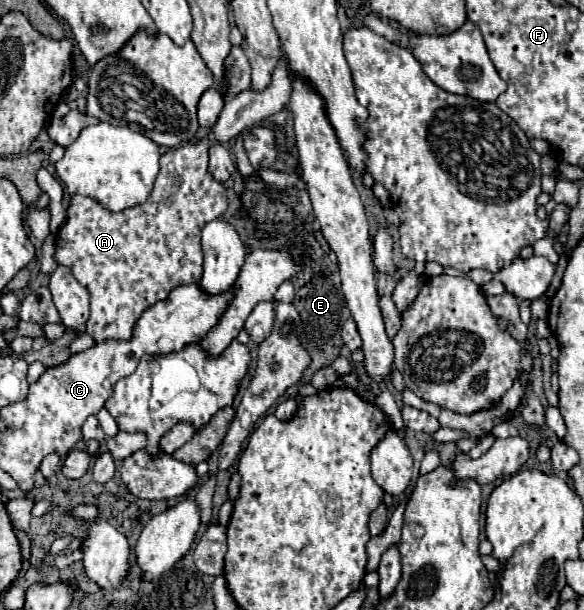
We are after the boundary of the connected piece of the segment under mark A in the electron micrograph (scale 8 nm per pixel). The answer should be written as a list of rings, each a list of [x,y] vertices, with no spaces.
[[[280,63],[272,71],[270,87],[262,91],[246,89],[240,91],[232,101],[228,101],[218,115],[218,121],[210,129],[208,137],[196,143],[188,143],[176,149],[168,149],[160,157],[160,173],[154,181],[154,187],[148,195],[146,203],[140,203],[138,207],[128,207],[126,211],[106,211],[102,203],[96,199],[84,197],[84,195],[72,195],[66,223],[60,227],[56,235],[56,263],[66,265],[72,269],[74,277],[80,285],[84,285],[90,291],[90,319],[86,323],[86,333],[94,337],[96,343],[106,339],[130,339],[134,323],[142,315],[142,311],[150,305],[154,305],[160,299],[166,299],[172,289],[180,285],[198,283],[202,277],[202,249],[200,249],[200,231],[206,223],[218,219],[226,211],[226,189],[222,183],[214,181],[208,173],[208,149],[216,143],[228,143],[232,137],[242,133],[248,125],[256,125],[270,115],[284,109],[284,105],[290,99],[290,77],[288,67]]]

